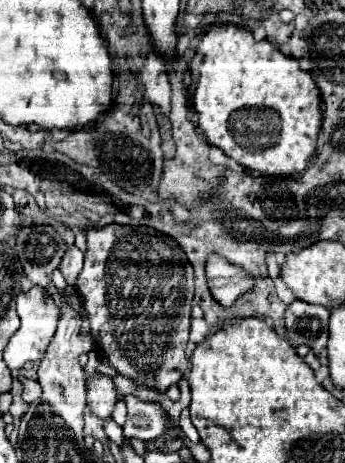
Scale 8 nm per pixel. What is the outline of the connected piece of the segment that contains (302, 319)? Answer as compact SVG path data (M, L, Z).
M293 300L285 310L287 340L293 346L305 344L315 354L325 350L329 336L329 308L309 304L303 300Z

